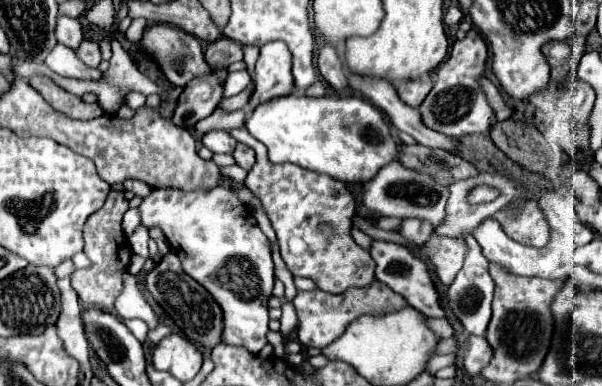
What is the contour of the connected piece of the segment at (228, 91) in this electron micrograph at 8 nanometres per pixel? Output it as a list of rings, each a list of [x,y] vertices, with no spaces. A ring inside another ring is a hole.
[[[247,71],[229,73],[225,79],[225,97],[233,97],[233,95],[241,93],[249,83],[251,83],[251,77]]]

